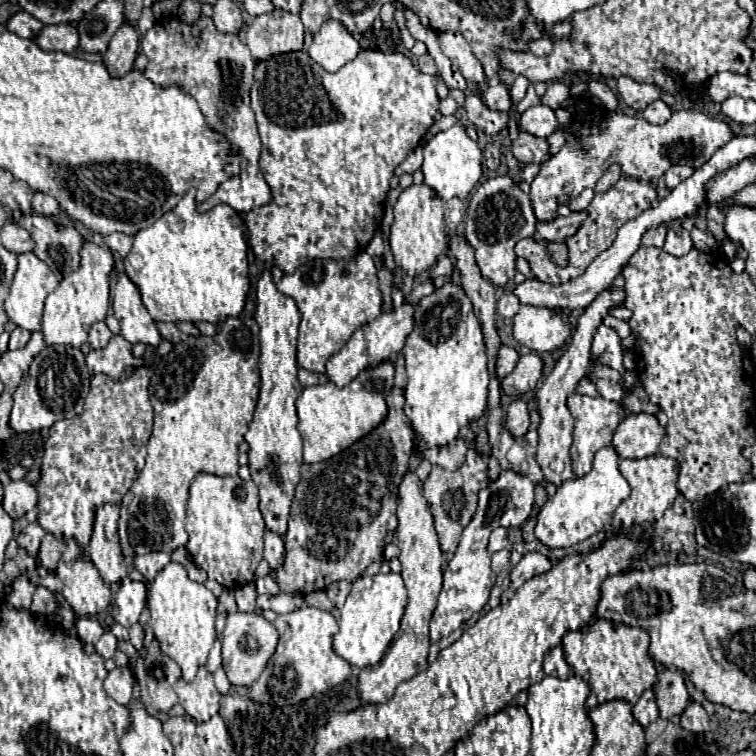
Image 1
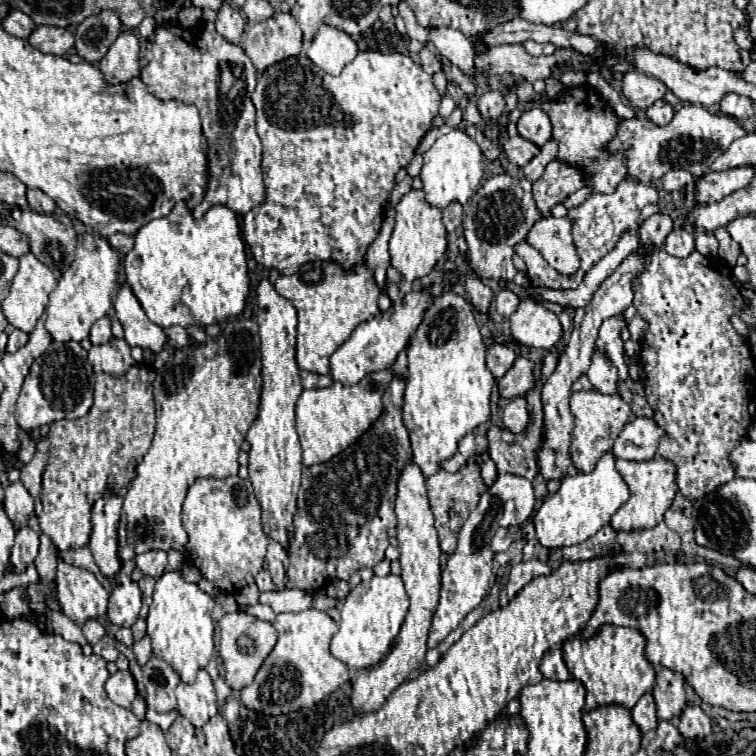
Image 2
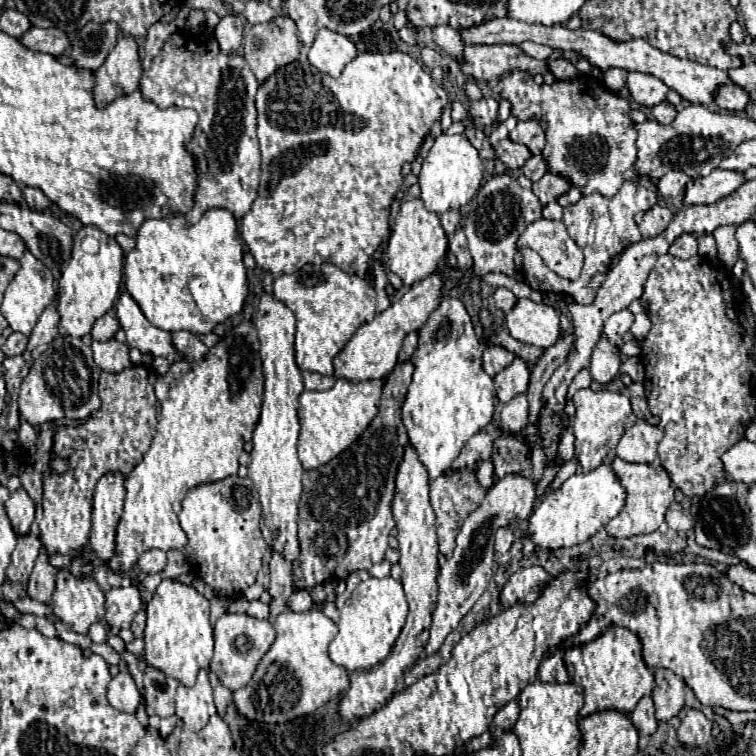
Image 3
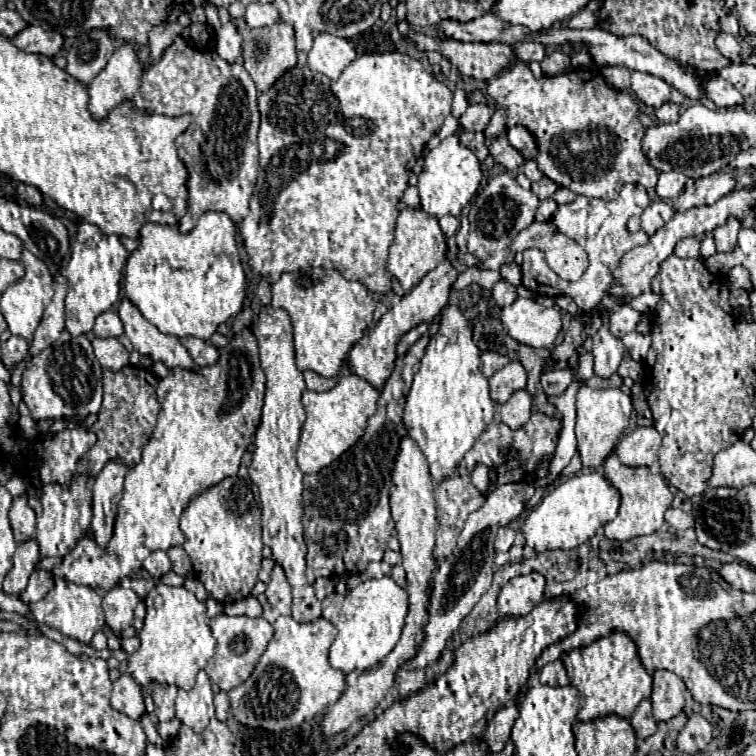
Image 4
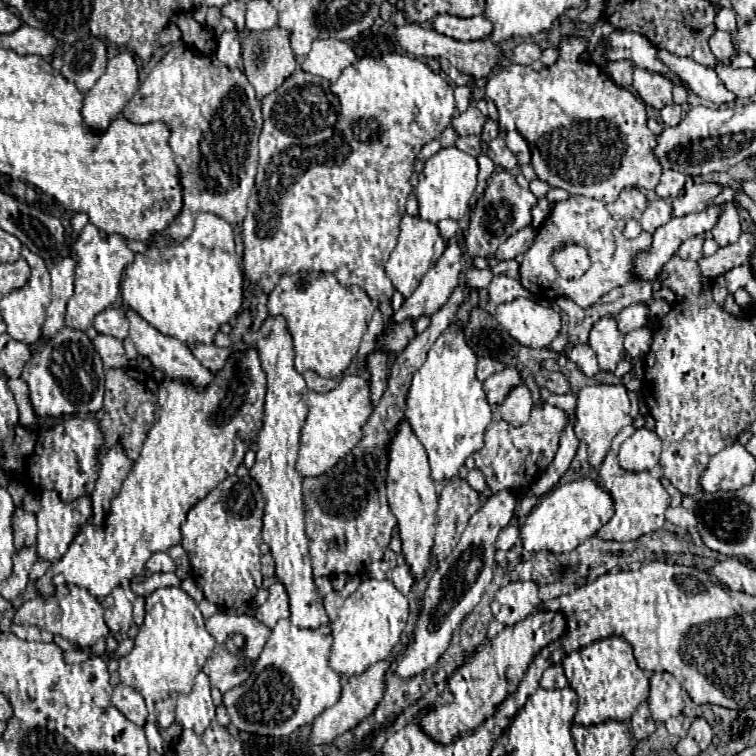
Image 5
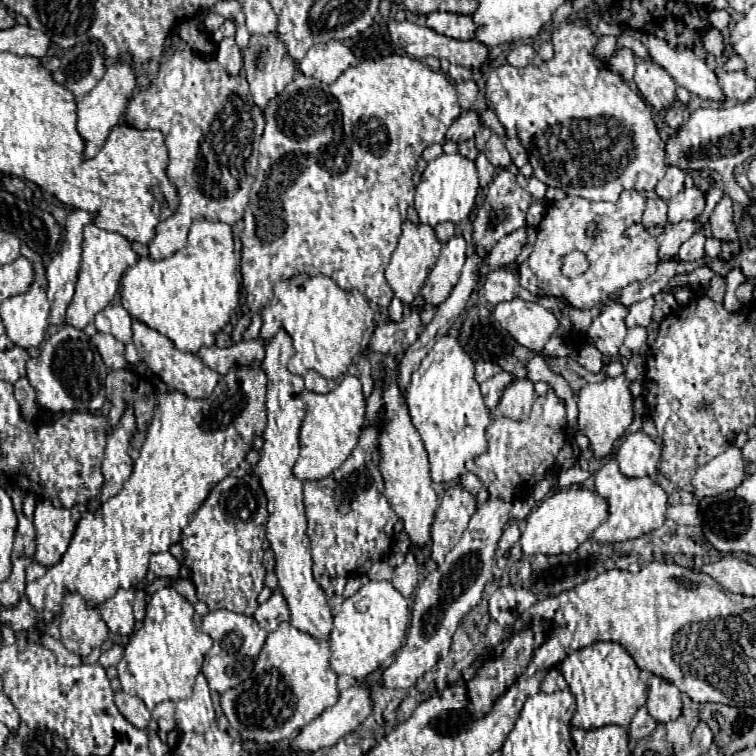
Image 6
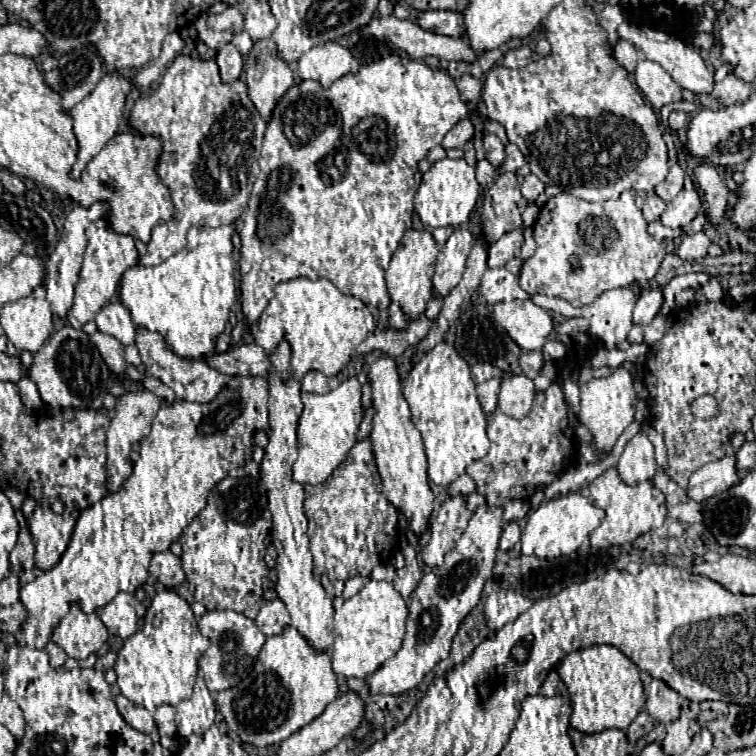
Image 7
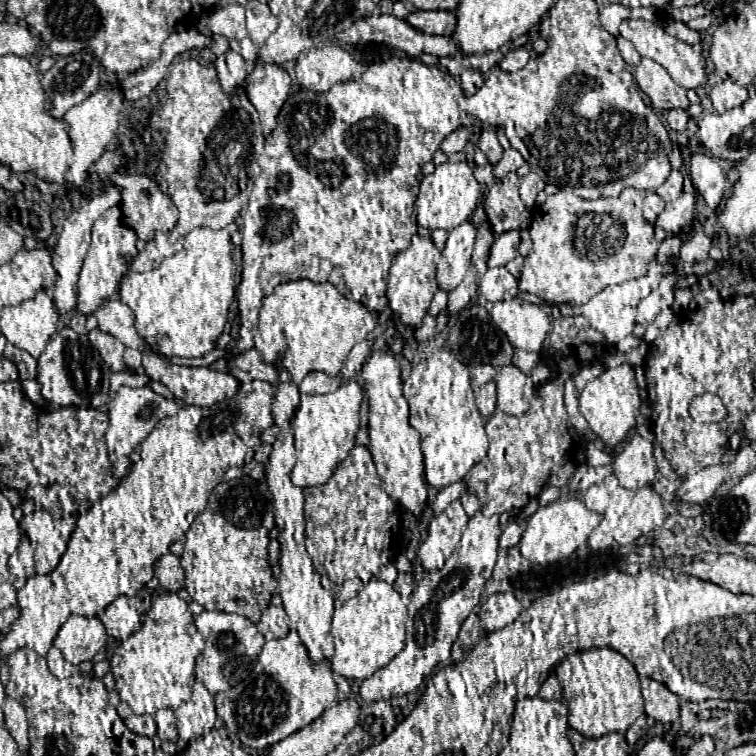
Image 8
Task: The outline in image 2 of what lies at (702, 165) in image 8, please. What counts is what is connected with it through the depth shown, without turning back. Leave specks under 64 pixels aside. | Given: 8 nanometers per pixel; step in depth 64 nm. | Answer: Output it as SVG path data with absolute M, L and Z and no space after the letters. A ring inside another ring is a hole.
M720 228L716 230L716 240L720 242L720 250L718 250L718 256L720 260L724 260L730 268L736 266L736 258L740 256L740 246L730 238L730 234L726 232L726 228Z

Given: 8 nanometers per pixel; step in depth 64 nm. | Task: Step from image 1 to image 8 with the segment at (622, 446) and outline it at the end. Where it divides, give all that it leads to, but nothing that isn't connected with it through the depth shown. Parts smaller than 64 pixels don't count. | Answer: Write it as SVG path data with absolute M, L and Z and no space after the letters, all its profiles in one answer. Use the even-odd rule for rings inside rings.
M638 434L626 444L626 448L614 460L614 470L612 470L620 486L636 490L640 486L654 482L656 468L654 468L652 450L654 444Z

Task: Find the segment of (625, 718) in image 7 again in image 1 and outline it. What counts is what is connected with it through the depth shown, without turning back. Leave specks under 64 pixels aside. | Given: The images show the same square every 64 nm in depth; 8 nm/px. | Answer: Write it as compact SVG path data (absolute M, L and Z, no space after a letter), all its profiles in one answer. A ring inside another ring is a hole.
M594 618L592 624L578 632L568 632L564 636L564 656L572 666L576 676L582 676L590 684L590 696L586 700L588 708L608 700L626 700L636 704L640 694L654 686L656 668L648 656L650 636L644 628L616 624L604 618Z

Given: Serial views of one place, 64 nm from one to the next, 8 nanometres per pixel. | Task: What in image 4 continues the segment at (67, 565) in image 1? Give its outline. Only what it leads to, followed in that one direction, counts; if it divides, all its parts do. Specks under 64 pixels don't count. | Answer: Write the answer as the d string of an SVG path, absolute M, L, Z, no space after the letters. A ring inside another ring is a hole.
M58 578L54 590L48 592L48 596L42 600L42 604L44 604L44 622L48 626L60 630L68 638L88 644L96 630L104 630L102 596L90 586L78 586L74 582Z

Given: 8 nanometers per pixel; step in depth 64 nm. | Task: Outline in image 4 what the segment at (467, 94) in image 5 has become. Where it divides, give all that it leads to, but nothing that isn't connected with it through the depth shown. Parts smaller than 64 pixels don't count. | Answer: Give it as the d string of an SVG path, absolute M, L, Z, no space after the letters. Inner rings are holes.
M456 90L454 92L454 100L452 100L452 116L458 120L468 108L468 96L464 90Z

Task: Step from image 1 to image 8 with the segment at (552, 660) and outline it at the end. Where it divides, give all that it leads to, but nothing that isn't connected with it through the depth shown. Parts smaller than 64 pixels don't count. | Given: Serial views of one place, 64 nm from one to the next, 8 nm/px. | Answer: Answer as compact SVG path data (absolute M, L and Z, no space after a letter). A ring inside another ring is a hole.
M550 674L546 678L546 682L542 684L540 698L546 698L546 700L560 700L562 698L562 686L560 686L556 674Z

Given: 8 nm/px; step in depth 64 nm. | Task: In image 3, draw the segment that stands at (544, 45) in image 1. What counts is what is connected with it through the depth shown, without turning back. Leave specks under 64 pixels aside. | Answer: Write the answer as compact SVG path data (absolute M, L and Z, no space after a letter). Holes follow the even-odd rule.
M522 42L520 48L522 48L528 56L538 58L538 60L546 60L546 58L550 58L552 52L554 52L550 46L542 46L542 44L536 44L536 42Z

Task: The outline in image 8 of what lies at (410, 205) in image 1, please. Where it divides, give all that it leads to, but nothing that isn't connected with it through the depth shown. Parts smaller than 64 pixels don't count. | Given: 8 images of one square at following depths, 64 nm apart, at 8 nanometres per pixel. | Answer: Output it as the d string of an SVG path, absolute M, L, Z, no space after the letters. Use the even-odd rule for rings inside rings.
M418 234L412 238L410 246L404 252L398 252L394 256L386 278L386 296L390 300L390 308L394 310L394 314L398 314L402 324L416 328L426 316L430 300L438 290L436 276L434 276L438 260L440 260L440 250L434 246L432 238L422 238Z

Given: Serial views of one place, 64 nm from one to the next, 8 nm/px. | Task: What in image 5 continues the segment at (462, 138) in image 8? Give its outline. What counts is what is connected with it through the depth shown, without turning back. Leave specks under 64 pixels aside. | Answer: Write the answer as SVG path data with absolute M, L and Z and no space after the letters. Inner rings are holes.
M470 106L466 112L456 114L452 124L454 124L458 136L470 136L470 134L480 134L486 120L488 118L476 106Z

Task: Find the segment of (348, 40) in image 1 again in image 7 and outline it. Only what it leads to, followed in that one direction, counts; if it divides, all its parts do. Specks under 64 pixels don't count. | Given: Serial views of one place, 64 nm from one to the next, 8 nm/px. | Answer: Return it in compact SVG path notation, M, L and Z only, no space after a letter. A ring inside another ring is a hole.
M326 42L314 46L298 60L298 74L302 80L318 80L324 88L328 88L334 80L348 72L356 72L360 68L358 60L350 54L348 48L338 42Z

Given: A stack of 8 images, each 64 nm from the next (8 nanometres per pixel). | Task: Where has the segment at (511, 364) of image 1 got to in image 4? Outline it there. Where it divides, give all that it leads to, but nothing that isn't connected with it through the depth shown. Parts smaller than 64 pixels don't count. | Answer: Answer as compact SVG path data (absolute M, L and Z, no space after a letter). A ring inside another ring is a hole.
M484 352L484 354L482 354L480 370L482 370L484 376L490 378L494 372L498 372L500 368L504 368L508 362L510 362L508 356L502 356L502 354L498 354L498 352Z

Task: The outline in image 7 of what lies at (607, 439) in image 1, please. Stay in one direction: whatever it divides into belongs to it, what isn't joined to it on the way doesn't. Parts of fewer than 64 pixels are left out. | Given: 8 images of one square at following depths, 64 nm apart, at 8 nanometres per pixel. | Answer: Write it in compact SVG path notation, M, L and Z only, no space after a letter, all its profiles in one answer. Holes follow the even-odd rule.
M618 368L612 376L590 380L580 388L578 418L590 430L598 450L610 452L618 436L624 432L624 428L634 422L634 402L636 402L636 394L632 386L632 376L626 368Z

